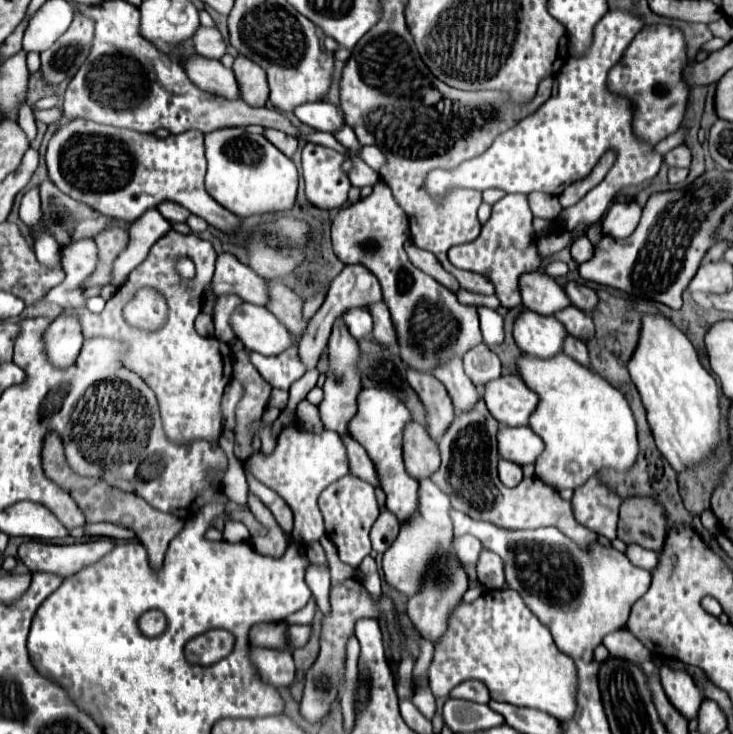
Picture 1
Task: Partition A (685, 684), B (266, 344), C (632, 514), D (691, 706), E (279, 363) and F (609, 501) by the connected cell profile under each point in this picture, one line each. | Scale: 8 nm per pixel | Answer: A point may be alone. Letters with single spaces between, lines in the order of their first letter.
A D
B
C
E
F

